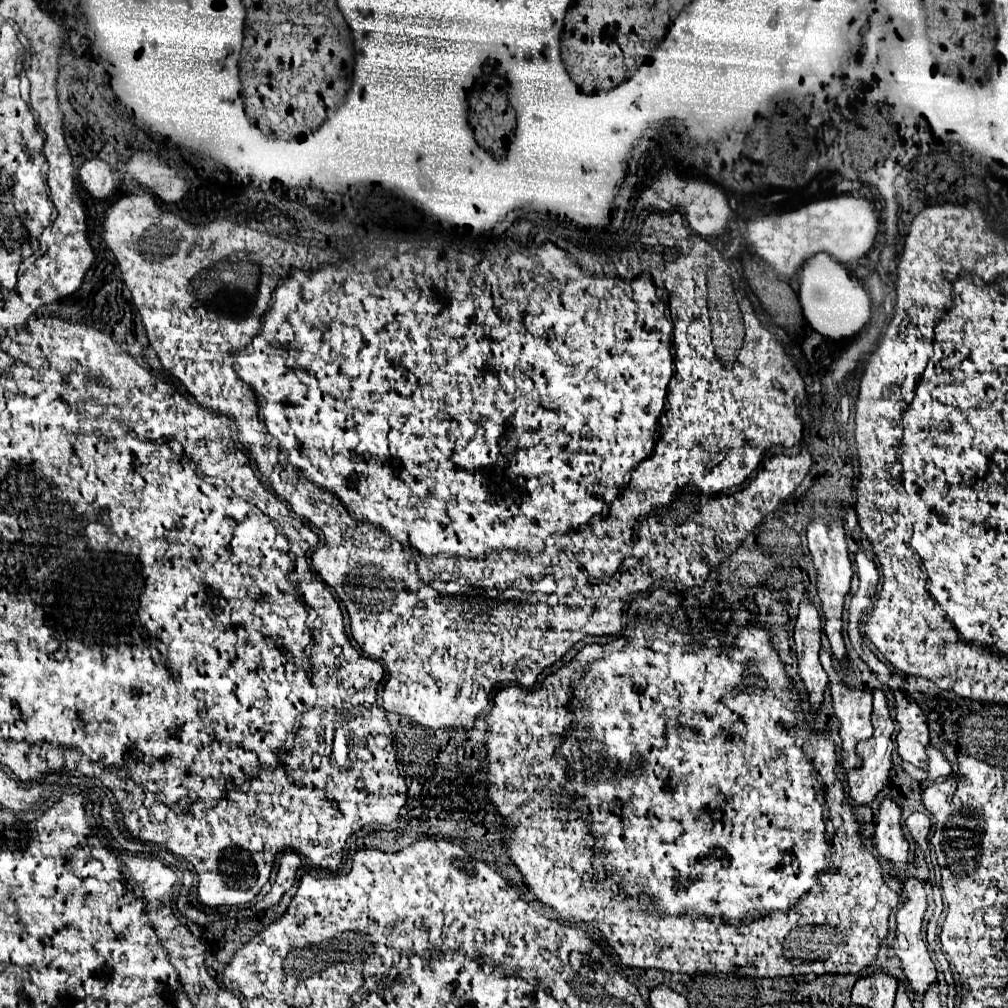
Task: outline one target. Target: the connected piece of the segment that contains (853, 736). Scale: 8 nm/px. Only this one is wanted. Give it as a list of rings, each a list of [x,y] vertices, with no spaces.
[[[821,652],[821,664],[825,668],[825,672],[829,674],[829,688],[831,688],[831,696],[833,696],[833,710],[835,716],[839,718],[839,736],[841,736],[841,766],[845,772],[855,770],[857,766],[861,766],[861,758],[855,752],[855,746],[859,740],[871,738],[873,734],[873,726],[871,726],[871,692],[869,690],[849,690],[839,674],[833,670],[831,666],[831,656],[827,652]]]

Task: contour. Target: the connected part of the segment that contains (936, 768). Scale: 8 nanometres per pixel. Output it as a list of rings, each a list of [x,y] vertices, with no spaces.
[[[929,746],[927,748],[927,756],[929,756],[929,770],[927,770],[928,779],[932,782],[944,781],[952,776],[953,770],[947,762],[947,758],[943,756],[941,750]]]

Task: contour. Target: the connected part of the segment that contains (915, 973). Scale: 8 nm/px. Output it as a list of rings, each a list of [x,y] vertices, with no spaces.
[[[907,878],[904,882],[904,889],[907,892],[907,904],[903,904],[897,912],[897,936],[895,936],[895,944],[893,944],[893,950],[901,962],[901,970],[909,982],[909,986],[913,988],[913,992],[917,996],[923,996],[929,986],[935,982],[935,964],[929,956],[929,950],[921,938],[922,922],[925,914],[925,908],[927,908],[927,902],[925,902],[925,888],[919,880],[915,878]]]

